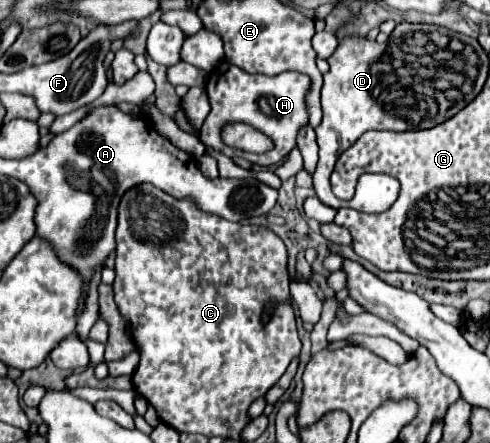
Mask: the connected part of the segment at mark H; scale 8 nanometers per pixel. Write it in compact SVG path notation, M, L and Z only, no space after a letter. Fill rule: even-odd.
M223 60L213 72L209 72L205 90L207 90L207 96L211 102L211 112L201 126L201 142L205 146L211 146L211 148L223 152L229 158L241 156L257 166L279 164L289 154L289 150L293 150L297 146L297 142L295 142L297 132L309 122L309 114L305 108L305 96L309 92L309 86L311 86L309 76L301 74L301 72L283 72L283 74L271 78L271 76L263 76L263 74L247 74L241 68ZM233 122L243 122L243 124L249 124L249 126L261 130L265 136L269 136L273 140L273 150L269 150L265 154L251 154L251 152L243 152L239 148L229 148L221 138L221 130L225 124L233 124Z

